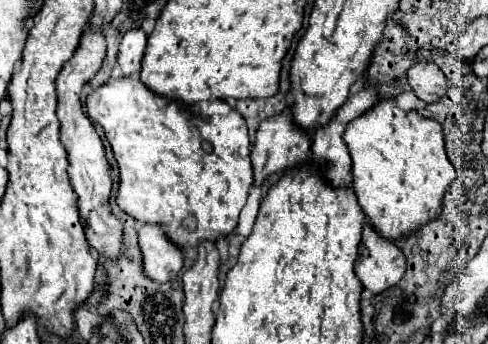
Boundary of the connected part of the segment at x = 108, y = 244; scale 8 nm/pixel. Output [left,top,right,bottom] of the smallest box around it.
[56,29,122,257]

